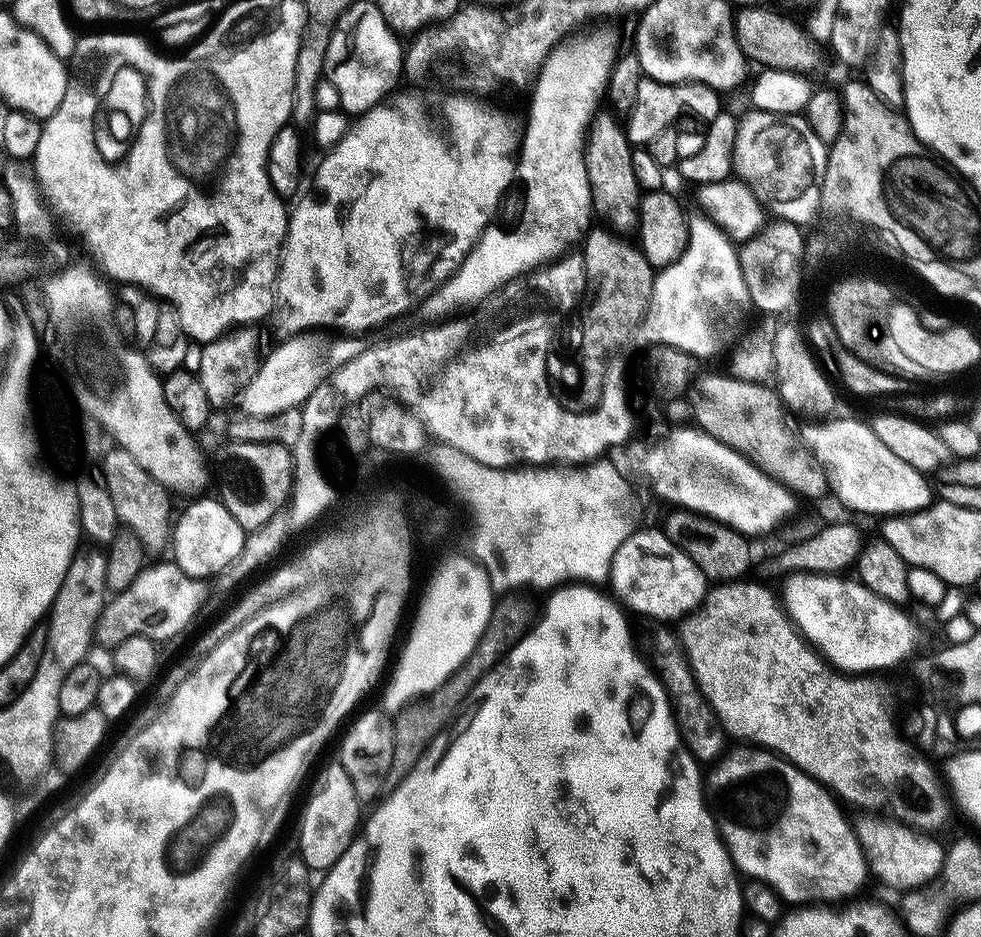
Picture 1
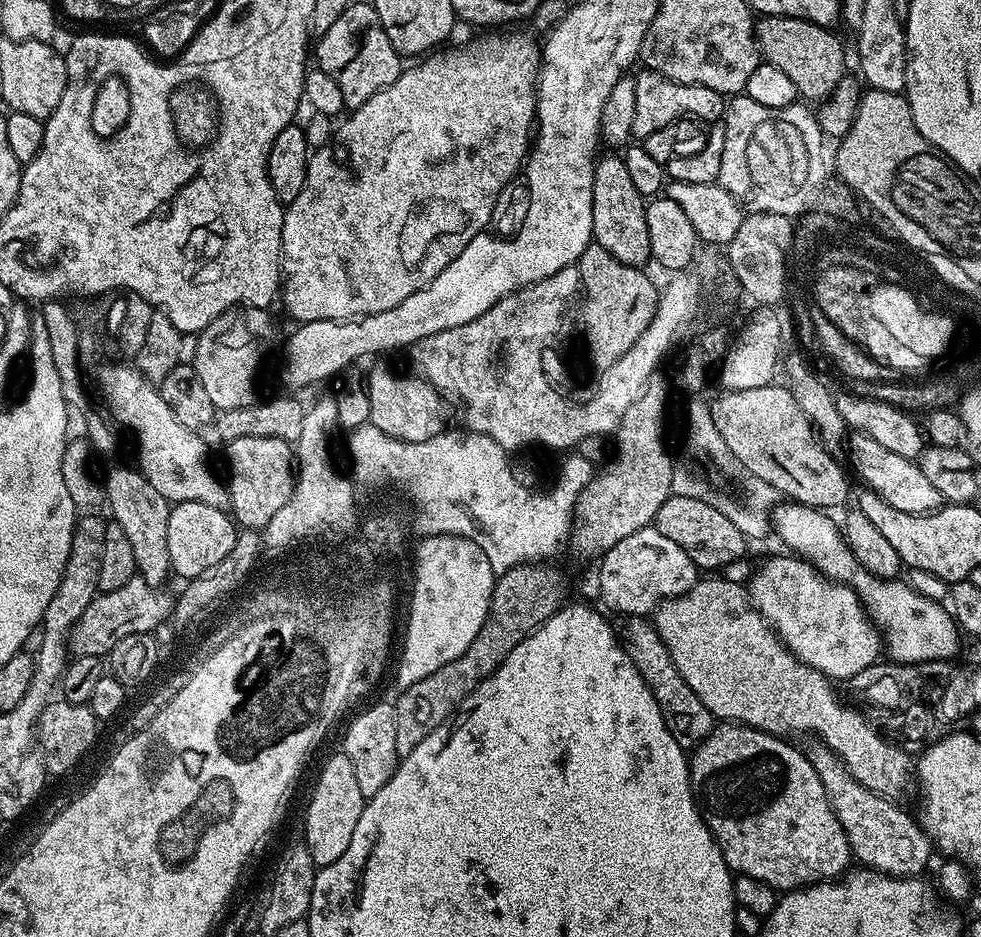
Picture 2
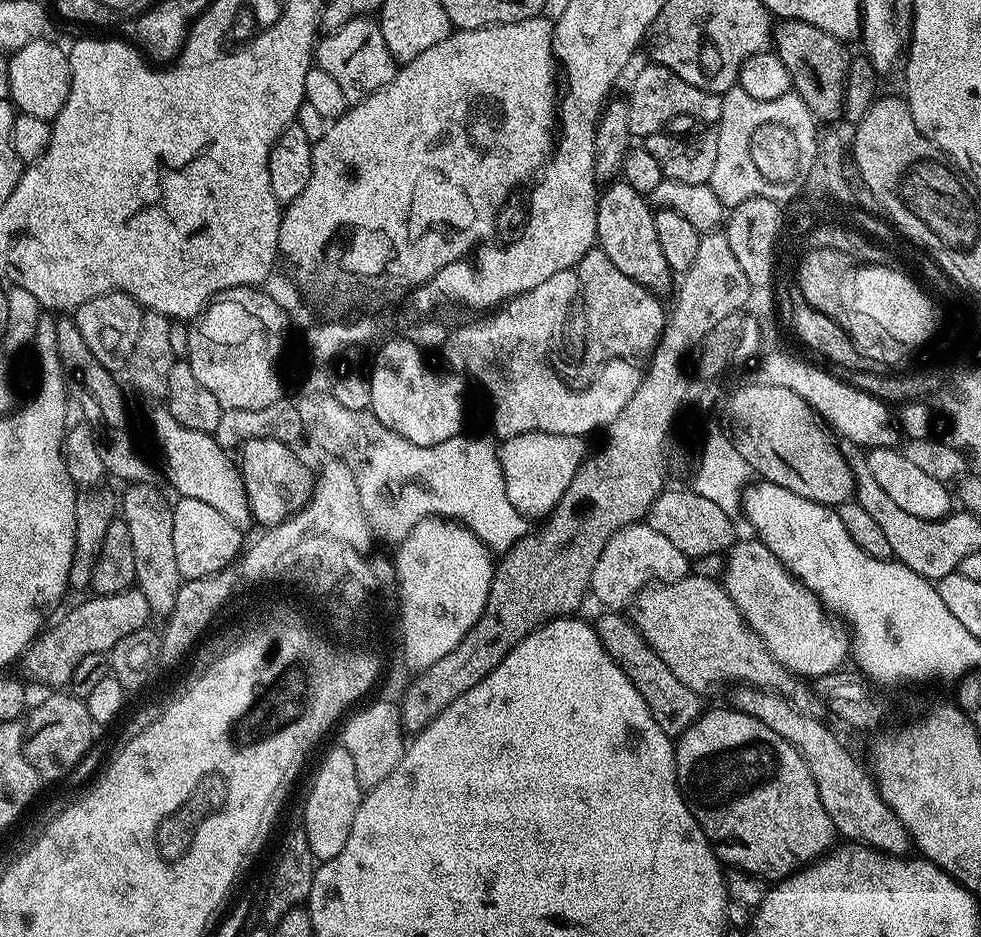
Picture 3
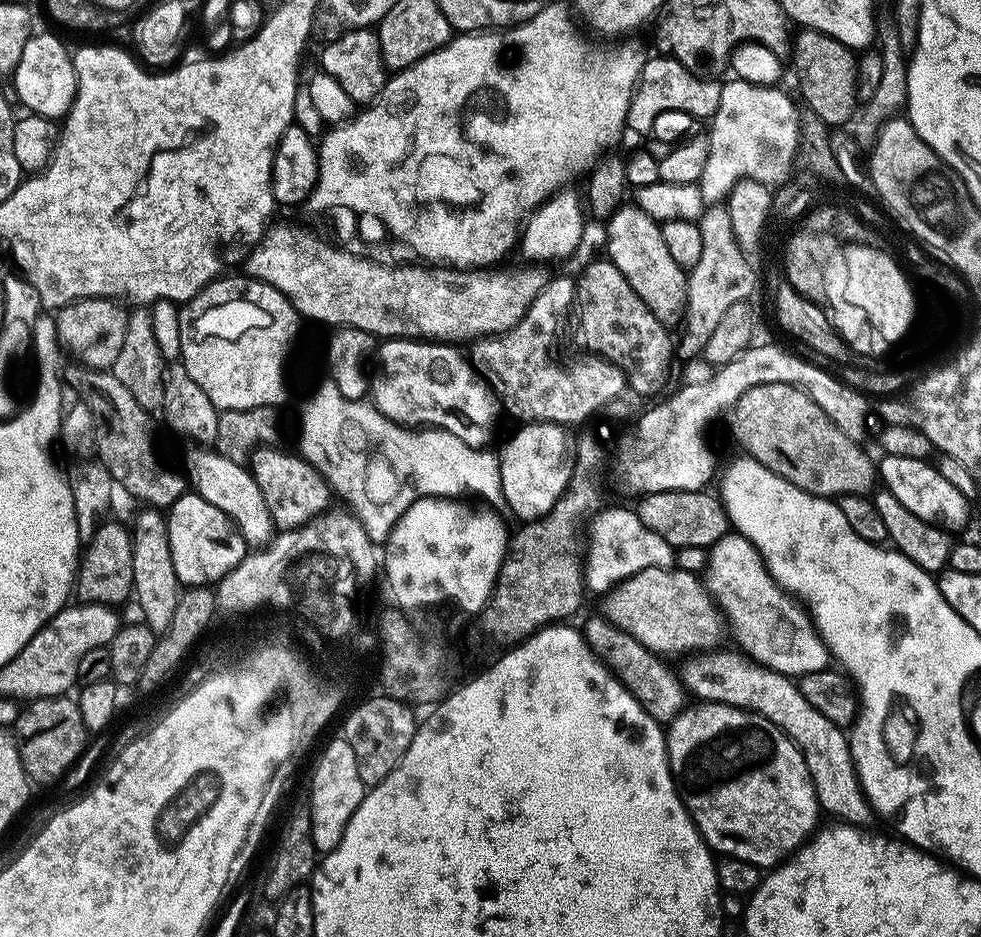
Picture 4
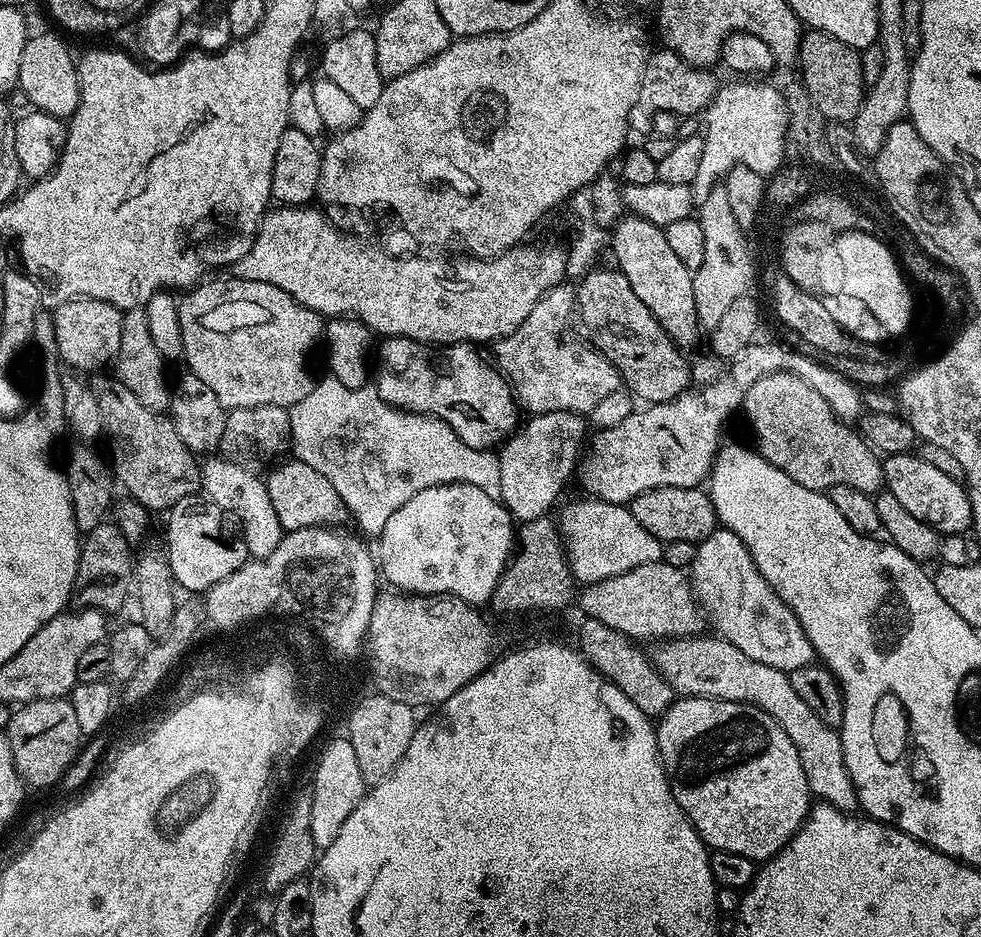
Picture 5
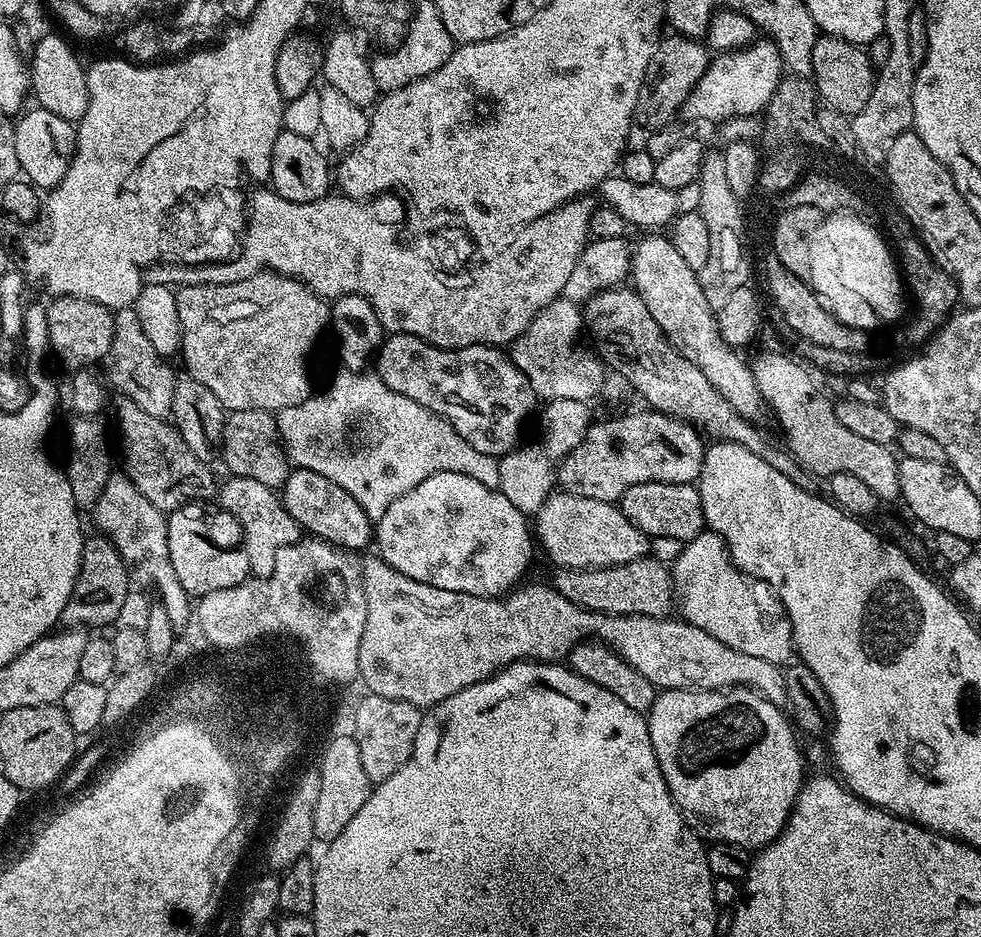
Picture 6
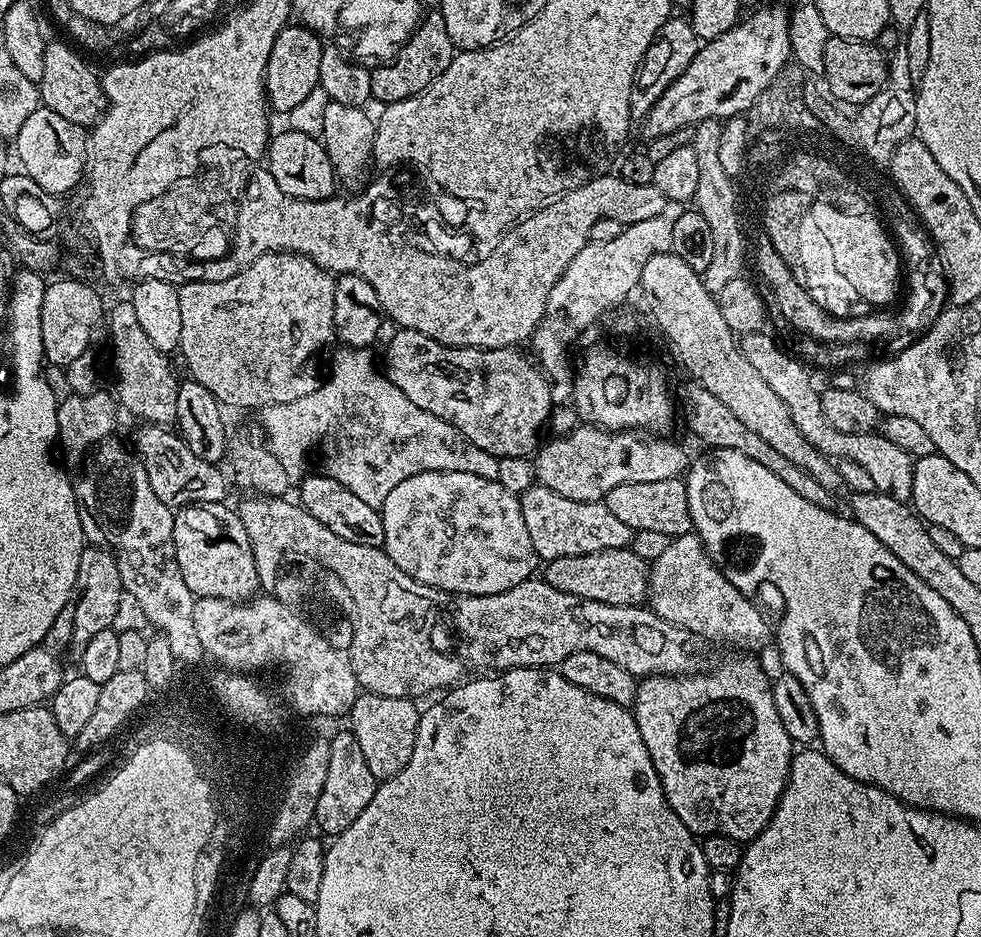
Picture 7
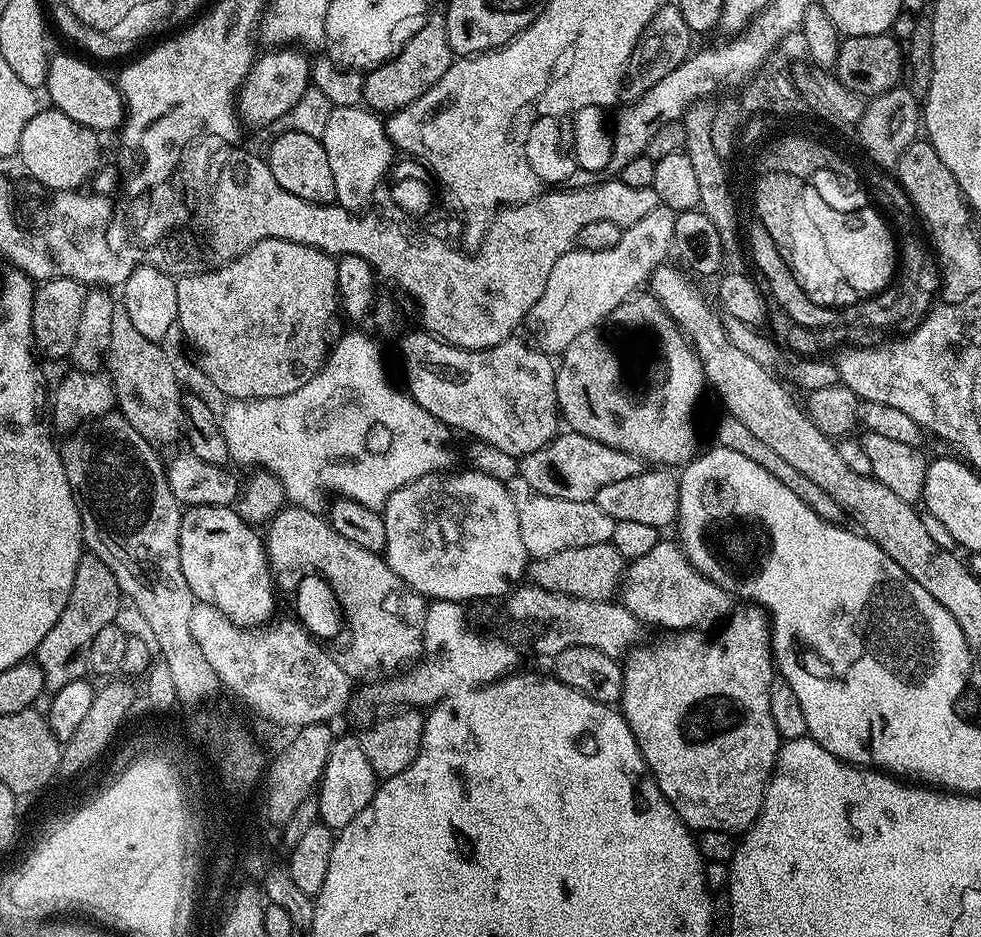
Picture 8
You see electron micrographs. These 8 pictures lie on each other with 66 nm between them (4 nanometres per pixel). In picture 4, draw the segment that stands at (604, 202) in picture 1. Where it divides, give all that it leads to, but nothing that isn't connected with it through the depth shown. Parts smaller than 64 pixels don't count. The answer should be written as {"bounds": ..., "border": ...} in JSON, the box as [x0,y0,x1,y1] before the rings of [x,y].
{"bounds":[606,207,688,326],"border":[[[618,207],[606,220],[606,225],[608,225],[607,259],[611,260],[614,266],[618,266],[618,270],[622,270],[622,278],[626,278],[630,286],[634,286],[634,294],[638,294],[638,298],[642,298],[642,302],[650,306],[658,322],[662,322],[665,326],[679,325],[684,318],[686,294],[688,293],[688,272],[680,268],[678,262],[674,262],[674,258],[670,258],[670,249],[666,247],[666,242],[662,242],[660,224],[652,220],[650,214],[646,214],[641,208],[626,207]]]}

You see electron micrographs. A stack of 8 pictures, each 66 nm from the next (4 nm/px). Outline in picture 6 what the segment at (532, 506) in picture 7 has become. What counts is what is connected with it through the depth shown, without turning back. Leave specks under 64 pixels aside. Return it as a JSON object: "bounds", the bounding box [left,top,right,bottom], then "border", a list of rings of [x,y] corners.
{"bounds":[534,490,650,569],"border":[[[563,490],[553,491],[534,513],[534,536],[557,569],[609,568],[645,559],[650,552],[650,537],[631,524],[615,503],[598,502]]]}

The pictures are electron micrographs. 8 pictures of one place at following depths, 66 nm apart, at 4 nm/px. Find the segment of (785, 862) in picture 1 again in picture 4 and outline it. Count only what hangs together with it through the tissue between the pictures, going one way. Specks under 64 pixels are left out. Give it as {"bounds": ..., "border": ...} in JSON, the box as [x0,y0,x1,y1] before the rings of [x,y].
{"bounds":[666,702,822,870],"border":[[[696,702],[693,705],[693,708],[692,705],[685,707],[684,711],[680,712],[666,728],[668,764],[672,768],[672,775],[676,777],[676,787],[680,790],[680,797],[684,799],[684,805],[688,807],[688,813],[692,815],[692,820],[700,831],[701,838],[708,843],[713,853],[720,856],[742,858],[742,862],[750,862],[762,870],[771,870],[777,864],[782,864],[789,859],[796,849],[803,847],[821,823],[819,820],[820,816],[822,817],[822,809],[816,797],[814,782],[810,778],[810,770],[806,770],[804,755],[796,749],[796,743],[781,728],[774,726],[774,722],[767,720],[765,716],[760,716],[756,712],[748,712],[745,708],[735,708],[729,704]]]}

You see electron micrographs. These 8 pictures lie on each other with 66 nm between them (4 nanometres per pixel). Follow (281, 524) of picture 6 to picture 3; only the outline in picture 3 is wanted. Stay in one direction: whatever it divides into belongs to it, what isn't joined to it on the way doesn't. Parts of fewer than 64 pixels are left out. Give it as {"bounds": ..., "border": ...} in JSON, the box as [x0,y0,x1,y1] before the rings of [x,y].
{"bounds":[152,406,253,530],"border":[[[164,406],[154,409],[152,412],[152,432],[156,435],[157,446],[164,451],[164,472],[168,475],[173,490],[180,492],[176,494],[185,500],[201,500],[206,502],[206,506],[214,506],[214,510],[218,510],[218,514],[226,514],[226,518],[230,518],[230,522],[234,522],[234,526],[238,529],[247,530],[248,527],[253,527],[250,502],[240,477],[239,467],[234,463],[233,457],[231,460],[228,457],[231,455],[222,446],[218,446],[215,435],[182,426],[182,422],[178,422],[178,418],[169,414],[167,407]]]}

